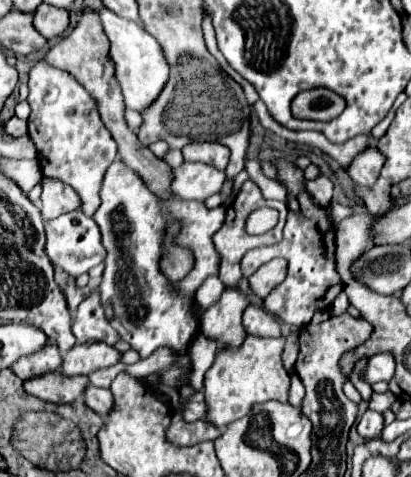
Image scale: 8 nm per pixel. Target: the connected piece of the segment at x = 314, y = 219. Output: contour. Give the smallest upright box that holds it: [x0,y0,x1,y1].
[241,158,343,326]

